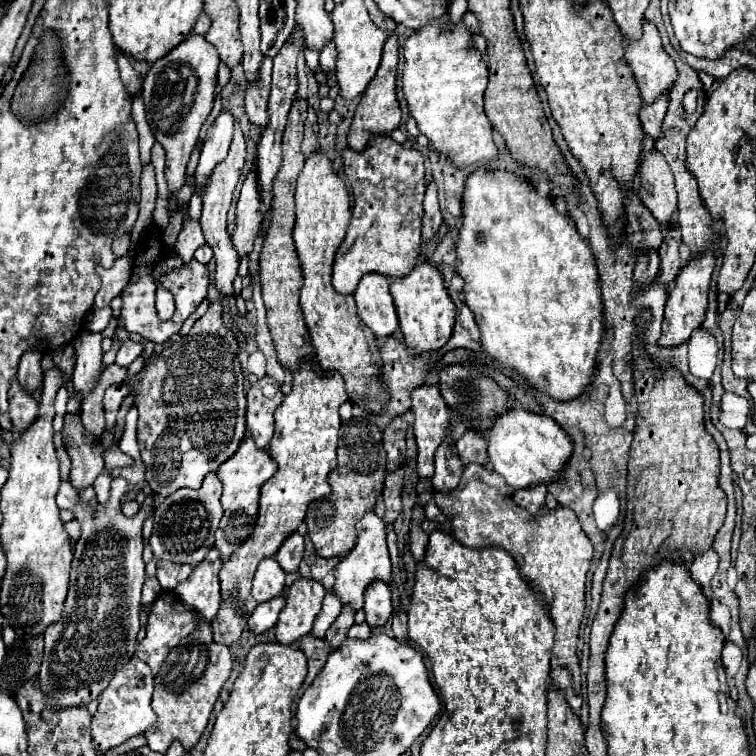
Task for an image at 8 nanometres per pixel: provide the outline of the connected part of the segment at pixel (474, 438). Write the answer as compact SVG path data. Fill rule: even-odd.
M468 429L462 439L456 441L456 453L462 461L462 465L468 465L468 463L480 463L482 467L488 463L488 455L484 451L484 443L486 439L476 433L474 429Z

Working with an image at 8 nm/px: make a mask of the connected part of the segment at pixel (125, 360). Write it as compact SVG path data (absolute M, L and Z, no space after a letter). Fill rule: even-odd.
M126 339L124 343L122 343L122 347L120 347L120 351L118 351L118 355L116 355L116 363L118 365L124 365L124 367L128 367L140 353L142 353L142 343L138 343L138 341L132 341L132 339Z

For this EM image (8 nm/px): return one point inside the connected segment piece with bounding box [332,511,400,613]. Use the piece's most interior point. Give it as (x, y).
(369, 561)

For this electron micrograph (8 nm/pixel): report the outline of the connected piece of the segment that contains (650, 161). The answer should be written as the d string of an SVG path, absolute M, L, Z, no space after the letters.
M656 149L644 153L642 159L644 161L638 169L638 197L664 229L668 223L676 221L678 211L674 177L668 163Z

